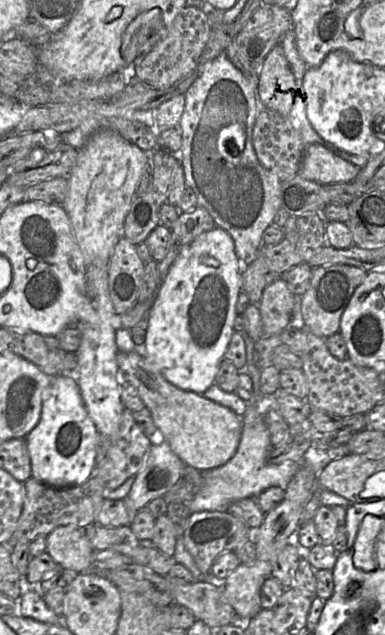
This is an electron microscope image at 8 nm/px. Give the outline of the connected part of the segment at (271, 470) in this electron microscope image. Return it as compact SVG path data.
M247 403L247 409L242 416L242 435L234 456L223 466L211 470L197 470L184 465L183 479L194 483L198 492L184 503L190 513L202 511L227 511L235 501L244 498L256 498L270 487L286 489L292 477L302 465L302 462L287 460L275 465L267 462L267 456L273 449L265 417L258 413L254 404Z

